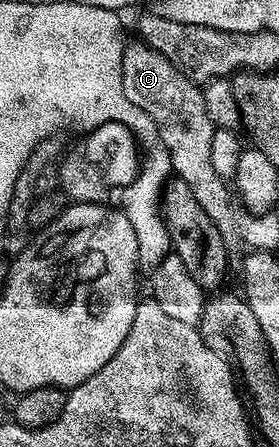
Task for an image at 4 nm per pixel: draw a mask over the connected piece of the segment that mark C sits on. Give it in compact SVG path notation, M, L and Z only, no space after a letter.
M141 41L127 42L123 46L122 84L124 97L138 107L152 124L157 138L166 146L173 174L192 189L193 196L222 236L230 237L233 231L235 234L236 199L231 184L220 178L216 169L212 169L212 137L216 128L208 117L208 109L204 109L202 87L168 57Z

